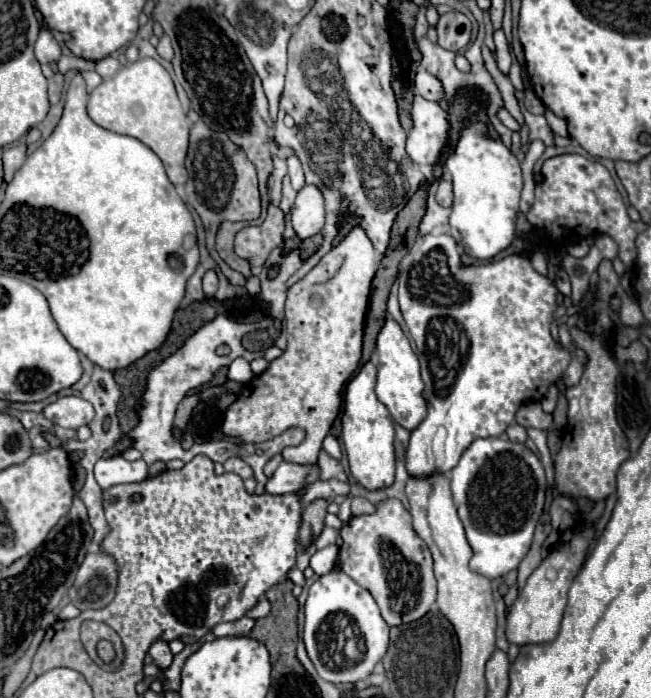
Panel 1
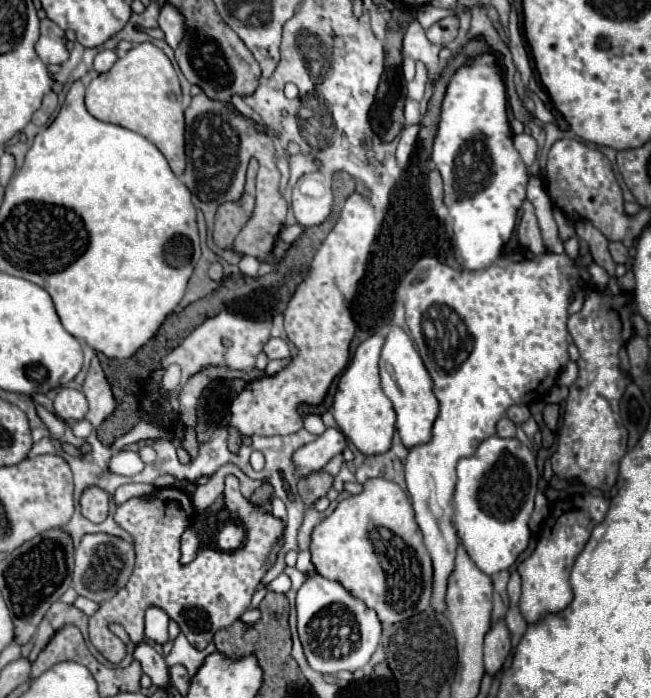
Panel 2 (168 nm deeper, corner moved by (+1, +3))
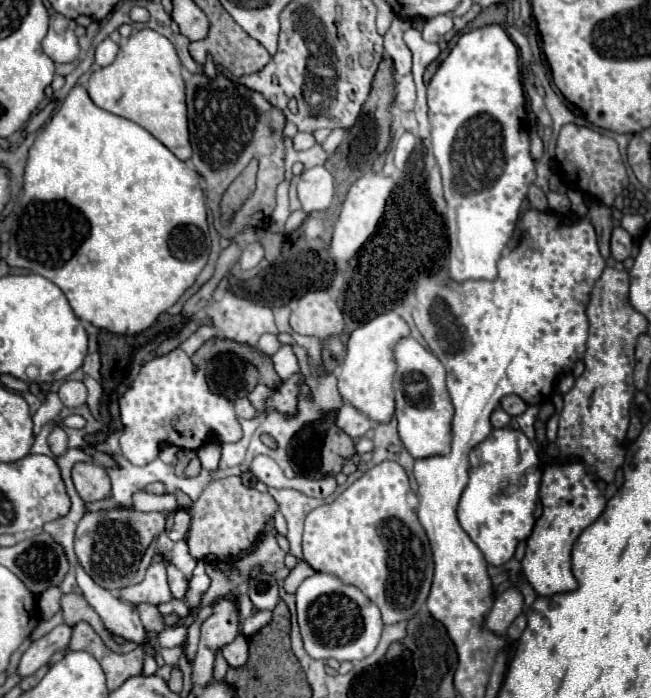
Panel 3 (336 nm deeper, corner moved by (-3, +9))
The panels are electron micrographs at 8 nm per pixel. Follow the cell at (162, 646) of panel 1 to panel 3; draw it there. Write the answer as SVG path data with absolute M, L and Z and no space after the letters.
M156 555L146 571L146 577L138 585L128 585L118 591L118 598L126 603L148 603L148 605L160 605L168 603L172 599L168 581L166 581L166 565L162 563L162 557Z

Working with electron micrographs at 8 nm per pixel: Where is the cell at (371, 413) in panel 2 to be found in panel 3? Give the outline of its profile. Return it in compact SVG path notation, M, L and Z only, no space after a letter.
M382 313L372 321L358 327L348 341L348 351L344 363L336 369L338 391L346 403L366 415L370 421L388 423L394 417L394 389L392 379L396 371L396 361L392 355L392 347L402 337L408 337L410 329L404 319L396 313Z

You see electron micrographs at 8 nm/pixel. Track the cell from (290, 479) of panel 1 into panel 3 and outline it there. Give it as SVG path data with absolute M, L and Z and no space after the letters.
M344 405L336 415L336 427L346 435L350 435L352 439L358 439L364 437L364 433L372 427L372 423L370 419L364 419L364 415L360 415L354 407Z

